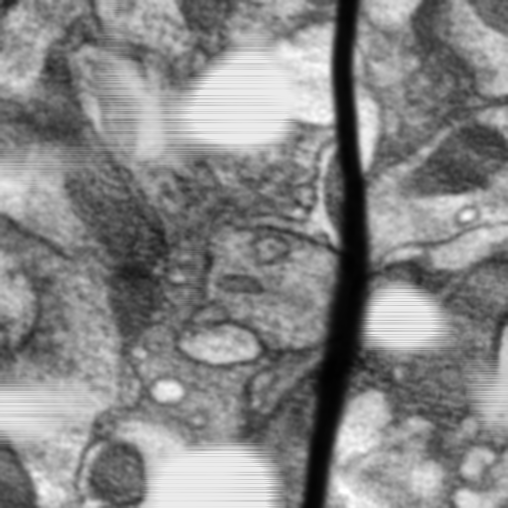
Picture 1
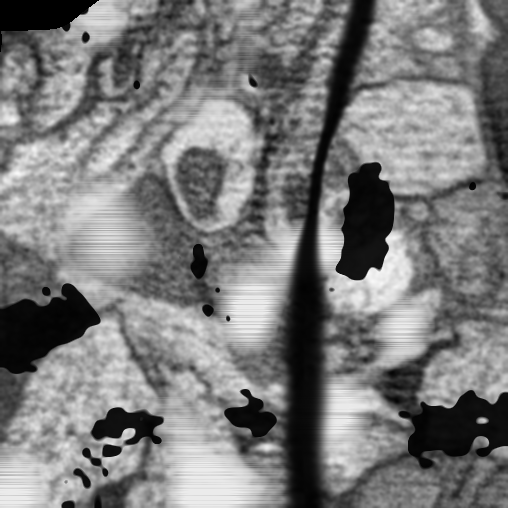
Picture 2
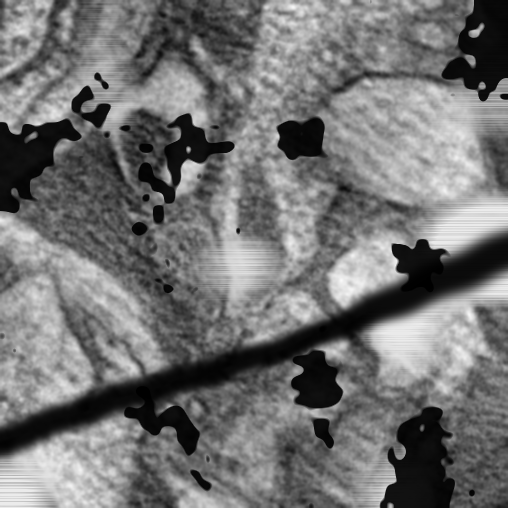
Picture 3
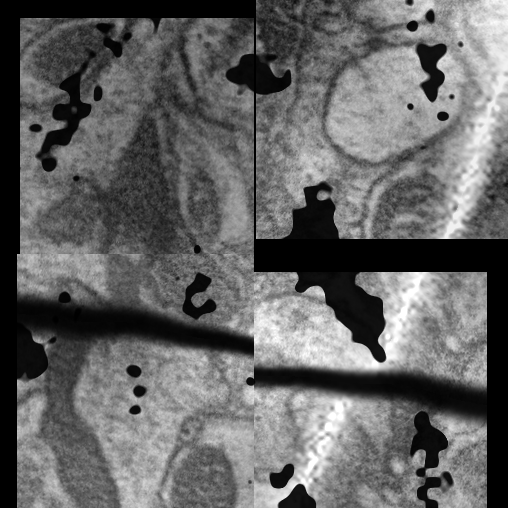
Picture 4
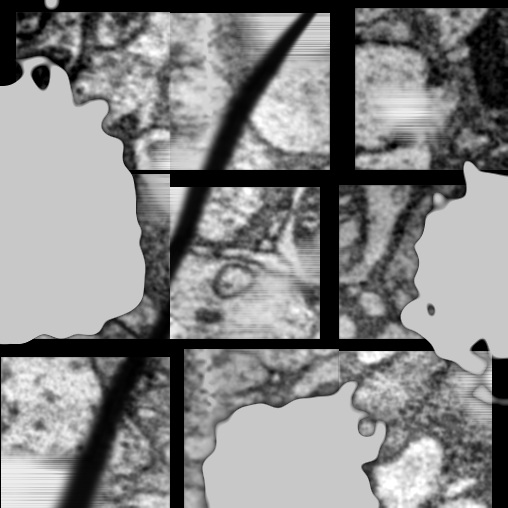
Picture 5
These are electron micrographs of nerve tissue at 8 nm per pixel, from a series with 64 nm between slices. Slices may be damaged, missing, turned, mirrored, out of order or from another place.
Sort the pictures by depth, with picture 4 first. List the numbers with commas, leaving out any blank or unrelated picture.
4, 1, 5, 3, 2

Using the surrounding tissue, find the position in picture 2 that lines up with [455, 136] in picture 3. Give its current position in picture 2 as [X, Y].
[454, 127]

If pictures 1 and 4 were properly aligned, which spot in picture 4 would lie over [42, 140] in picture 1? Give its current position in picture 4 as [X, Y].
[129, 221]

